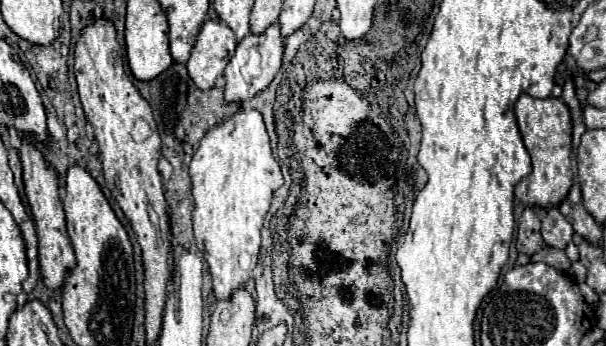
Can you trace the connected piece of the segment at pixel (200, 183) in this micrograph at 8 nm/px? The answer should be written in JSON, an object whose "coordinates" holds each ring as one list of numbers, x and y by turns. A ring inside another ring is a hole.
{"coordinates":[[240,110,212,128,190,162,194,196,194,238,208,262,216,300,230,296,246,284,260,252,260,228,274,190,282,186,282,172,272,156,262,114]]}

